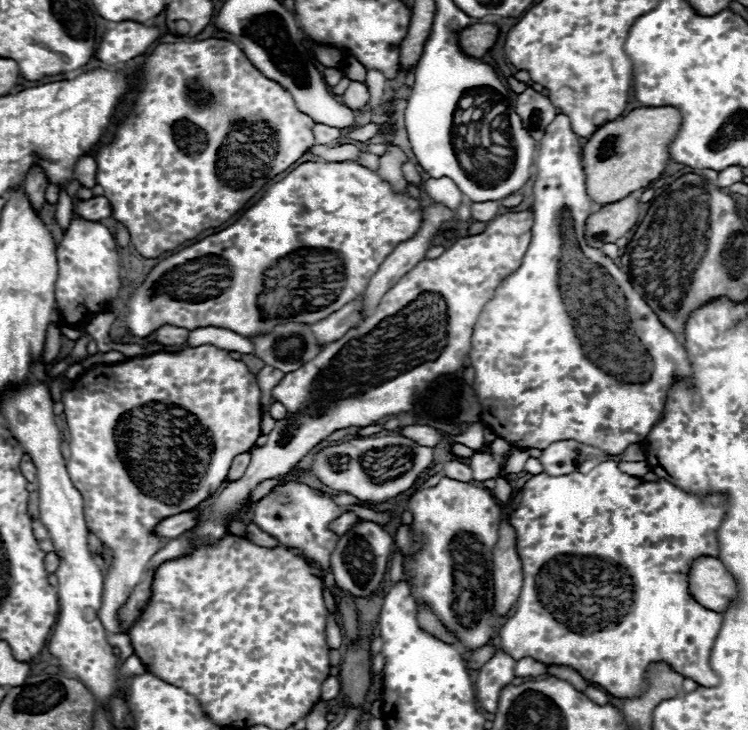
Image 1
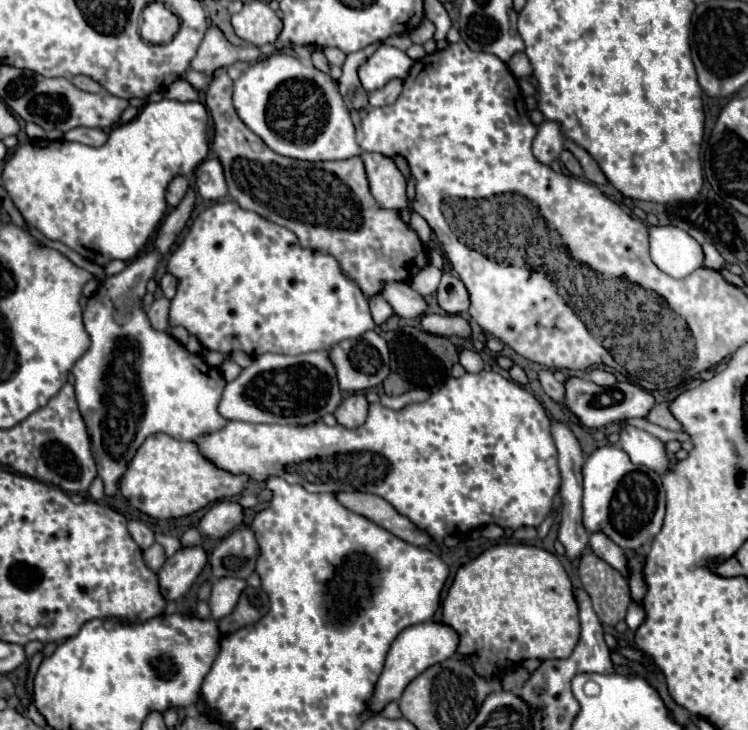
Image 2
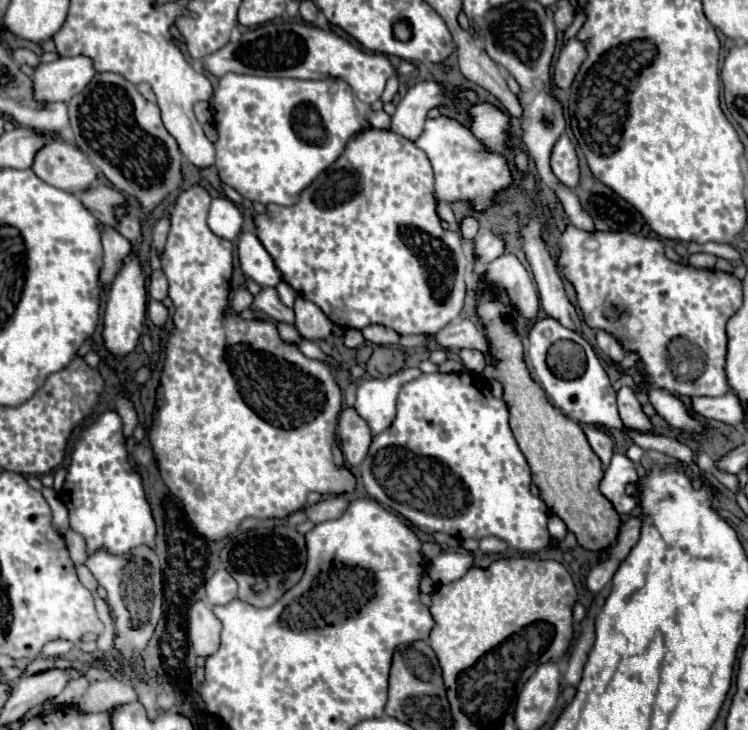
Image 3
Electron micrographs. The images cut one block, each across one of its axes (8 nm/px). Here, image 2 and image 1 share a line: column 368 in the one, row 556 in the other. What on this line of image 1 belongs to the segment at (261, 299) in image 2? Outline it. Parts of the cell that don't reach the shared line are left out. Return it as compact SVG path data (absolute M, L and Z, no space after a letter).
M286 482L278 486L270 496L262 498L260 502L254 504L254 514L252 522L268 532L270 536L278 538L286 548L300 548L304 550L312 560L316 560L324 572L330 566L330 556L332 550L338 542L338 536L328 528L328 524L342 514L342 508L334 504L328 496L316 494L310 486L300 484L300 482Z

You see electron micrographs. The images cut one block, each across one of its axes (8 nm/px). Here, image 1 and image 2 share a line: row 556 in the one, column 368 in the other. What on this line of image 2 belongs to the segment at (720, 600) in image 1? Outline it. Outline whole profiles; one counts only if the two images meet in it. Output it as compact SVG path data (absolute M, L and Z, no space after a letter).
M422 622L422 624L408 626L406 630L402 630L398 634L398 638L394 640L394 646L390 646L390 650L388 650L384 670L376 682L372 698L368 700L368 712L380 714L384 710L384 706L388 702L398 700L400 694L404 692L404 688L408 686L408 682L412 682L428 666L434 666L438 662L444 662L444 660L456 656L456 648L458 648L458 634L450 626L444 626L440 622Z

